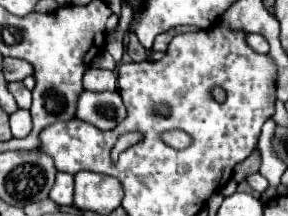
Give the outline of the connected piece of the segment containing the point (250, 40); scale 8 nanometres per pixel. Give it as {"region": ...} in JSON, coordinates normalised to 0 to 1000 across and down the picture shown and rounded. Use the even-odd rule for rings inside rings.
{"region":[[[861,153],[854,167],[858,199],[878,231],[896,245],[927,250],[938,213],[927,185],[903,157]]]}

